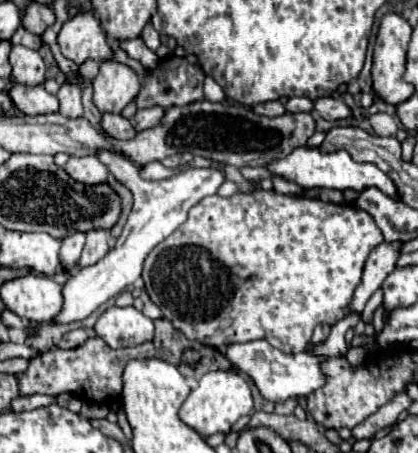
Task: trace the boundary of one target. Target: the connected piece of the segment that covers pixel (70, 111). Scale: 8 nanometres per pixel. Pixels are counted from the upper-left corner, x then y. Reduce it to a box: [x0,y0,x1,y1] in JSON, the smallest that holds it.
[58,83,82,117]

